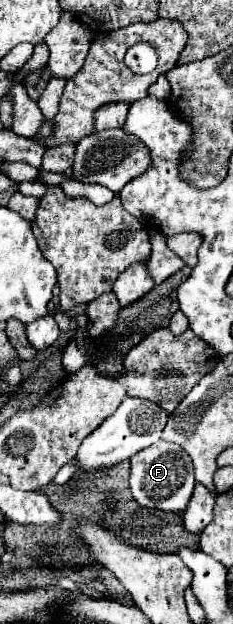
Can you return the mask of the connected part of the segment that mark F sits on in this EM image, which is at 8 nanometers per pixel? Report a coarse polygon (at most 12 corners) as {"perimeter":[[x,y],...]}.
{"perimeter":[[159,440],[131,456],[133,498],[187,508],[195,478],[187,452]]}

